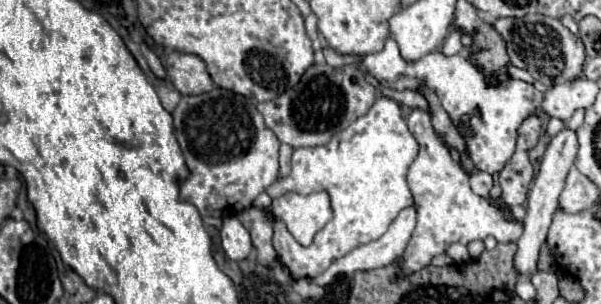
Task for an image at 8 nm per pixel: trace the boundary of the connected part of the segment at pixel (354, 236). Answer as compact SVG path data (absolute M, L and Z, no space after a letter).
M378 98L374 102L374 106L358 120L354 120L348 130L342 132L342 138L336 136L332 138L326 146L314 146L314 148L296 148L292 154L292 172L288 178L274 182L266 194L270 196L280 196L284 192L298 192L298 194L312 194L312 192L320 192L324 190L330 196L330 204L334 210L334 218L316 234L314 242L310 246L302 246L300 242L296 242L296 238L290 234L290 230L286 228L286 224L282 220L274 220L274 250L280 258L280 262L290 270L292 278L312 278L322 274L334 258L342 258L344 254L348 254L350 250L354 250L356 246L368 244L376 238L380 238L388 226L392 224L392 220L406 208L414 204L412 192L408 188L406 182L406 174L410 164L414 162L414 158L418 156L418 142L416 138L410 134L406 120L402 118L402 110L400 106L392 100L392 98Z

